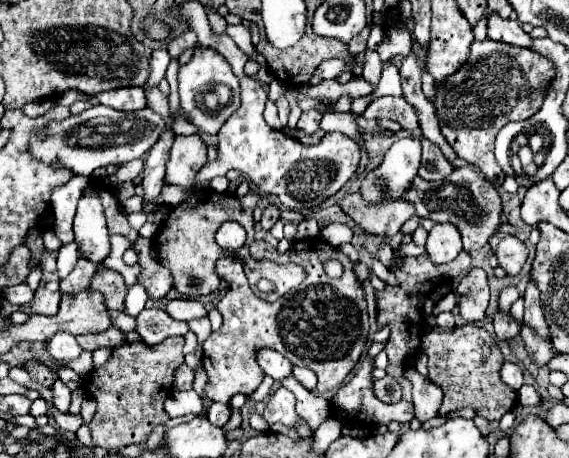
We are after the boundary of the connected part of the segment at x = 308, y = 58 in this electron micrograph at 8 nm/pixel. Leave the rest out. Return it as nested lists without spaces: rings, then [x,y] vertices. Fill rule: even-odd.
[[[308,23],[308,29],[306,29],[302,41],[296,43],[294,47],[286,49],[286,51],[280,51],[280,49],[276,49],[276,47],[272,47],[272,45],[264,45],[264,43],[266,43],[266,39],[260,37],[260,45],[256,45],[258,53],[262,53],[262,55],[266,57],[266,63],[268,63],[268,67],[270,67],[270,71],[274,73],[274,77],[278,77],[278,79],[280,79],[284,85],[288,85],[288,87],[306,85],[306,83],[310,81],[310,77],[314,75],[314,71],[318,69],[318,65],[320,65],[322,61],[326,61],[326,59],[332,59],[332,57],[346,59],[350,71],[352,71],[352,67],[354,67],[354,57],[350,57],[346,43],[336,41],[336,39],[318,37],[318,35],[310,29],[310,23]]]

